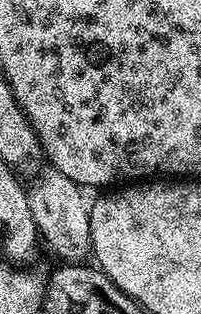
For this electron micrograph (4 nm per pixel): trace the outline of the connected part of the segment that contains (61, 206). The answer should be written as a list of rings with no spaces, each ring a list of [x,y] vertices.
[[[55,170],[49,171],[49,173],[28,194],[30,214],[34,214],[34,222],[40,231],[40,239],[46,245],[46,248],[49,248],[57,256],[57,261],[87,261],[92,250],[92,231],[90,230],[90,210],[92,209],[92,205],[89,197],[84,197],[86,192],[81,185],[75,184],[70,178],[63,176],[62,173]]]

